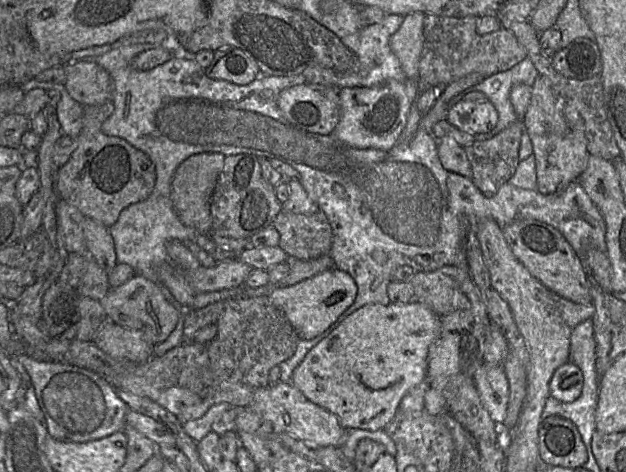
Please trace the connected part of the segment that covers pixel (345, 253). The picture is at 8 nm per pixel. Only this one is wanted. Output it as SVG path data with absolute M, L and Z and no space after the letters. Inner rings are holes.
M126 45L96 57L96 62L108 71L114 83L114 110L101 124L100 130L105 135L122 138L144 152L153 162L156 171L156 182L150 196L125 208L116 223L109 228L114 241L117 263L128 264L135 274L161 283L158 278L158 267L170 261L166 250L167 242L196 241L200 233L180 221L171 201L173 175L177 167L188 157L205 152L221 153L225 156L244 153L279 159L291 165L298 171L299 181L309 198L326 215L333 235L329 255L333 259L334 268L348 273L354 279L357 295L352 305L331 326L313 339L301 339L295 353L279 364L282 382L291 382L294 370L306 354L347 316L367 304L391 303L387 288L398 266L408 265L415 272L432 272L447 265L467 268L465 252L468 235L467 218L471 220L471 228L475 228L478 221L487 218L495 220L501 227L522 219L536 219L547 223L562 233L584 262L588 260L589 249L607 250L604 217L578 179L555 194L543 194L537 189L524 189L506 182L495 195L486 196L471 178L448 171L442 166L437 151L438 139L425 129L419 127L409 142L398 141L389 150L351 147L333 135L321 135L297 127L284 117L278 107L279 95L286 88L306 84L307 81L302 74L260 75L247 85L236 85L226 80L209 78L194 58L183 57L173 57L149 70L134 70L130 66L132 58L153 47L157 46ZM375 250L386 253L384 263L374 260L372 253Z

